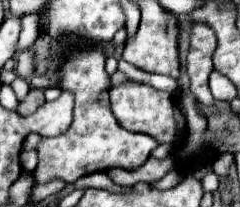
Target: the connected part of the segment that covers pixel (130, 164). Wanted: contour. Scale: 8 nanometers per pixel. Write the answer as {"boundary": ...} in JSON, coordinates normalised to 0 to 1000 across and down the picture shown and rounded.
{"boundary":[[[304,198],[271,237],[271,304],[246,362],[254,430],[296,430],[313,449],[304,594],[263,652],[204,662],[163,691],[163,787],[138,826],[138,874],[196,884],[221,865],[263,865],[271,884],[304,884],[313,865],[396,826],[446,826],[471,807],[554,826],[588,807],[621,739],[654,710],[654,681],[596,643],[513,623],[471,565],[454,517],[454,362],[438,353],[429,237],[396,217],[363,227],[346,198]]]}

